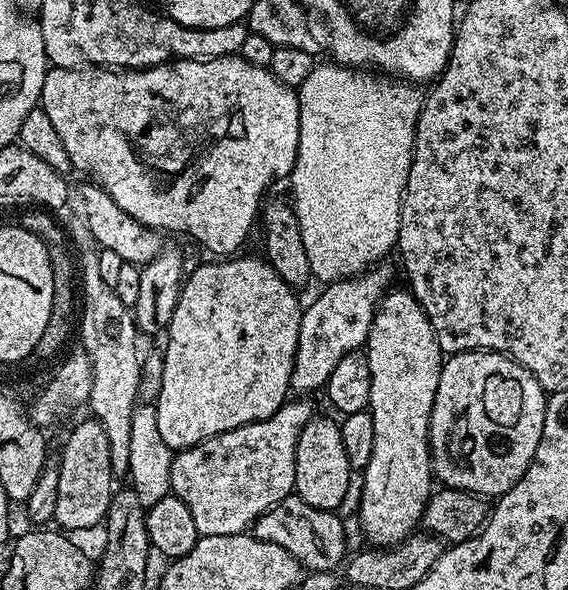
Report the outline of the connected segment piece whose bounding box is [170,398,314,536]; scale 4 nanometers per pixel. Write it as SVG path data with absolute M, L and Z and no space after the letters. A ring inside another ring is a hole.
M292 398L285 402L270 418L212 436L193 448L179 449L170 466L171 495L182 498L190 506L194 526L201 536L225 536L247 533L258 517L266 514L275 504L281 504L293 495L296 486L296 447L306 422L314 419L311 399Z

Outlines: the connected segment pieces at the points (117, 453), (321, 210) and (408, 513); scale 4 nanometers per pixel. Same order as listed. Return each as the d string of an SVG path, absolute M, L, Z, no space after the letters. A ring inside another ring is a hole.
M76 218L72 228L70 224L70 240L75 247L77 244L81 248L80 256L78 252L78 268L82 273L82 311L78 316L78 344L90 358L90 366L94 370L94 386L90 386L87 407L92 408L91 415L102 426L102 430L106 430L106 439L110 442L110 466L113 473L124 474L130 466L130 422L138 406L136 395L142 363L142 352L136 349L136 336L138 337L136 317L132 315L132 310L122 302L122 298L118 298L112 285L102 282L102 274L98 270L100 253L96 249L97 242L90 234L83 218Z
M323 62L317 63L316 68L310 74L310 78L306 78L306 82L302 82L302 86L298 89L298 95L300 98L300 133L298 134L298 154L296 155L296 161L292 167L292 175L290 177L290 183L292 183L292 197L290 197L290 203L292 205L292 211L295 212L298 218L298 226L302 230L302 246L306 246L306 258L310 261L310 270L313 277L318 281L321 280L321 285L327 286L333 284L336 280L348 280L352 276L359 276L361 272L368 271L369 268L379 265L380 260L388 251L397 247L400 239L400 211L402 210L402 202L404 201L404 191L406 190L406 182L408 181L408 175L410 174L410 166L412 165L412 152L414 151L414 138L416 137L416 123L420 117L420 109L422 107L422 92L419 92L417 85L412 82L405 82L400 78L393 78L387 74L377 74L372 70L357 70L351 66L345 66L335 62Z
M389 290L385 292L380 300L380 305L376 307L374 322L370 326L370 334L368 335L368 343L366 345L368 361L370 362L370 402L368 403L367 411L371 412L374 418L374 454L370 454L370 462L362 470L364 485L360 488L360 513L358 513L358 519L365 537L376 546L391 546L399 544L401 540L407 540L409 536L417 531L418 525L423 521L424 506L428 503L428 497L434 491L432 453L428 450L428 431L430 430L430 418L432 417L434 398L438 394L440 369L443 368L446 359L445 353L441 352L436 341L434 326L430 326L430 318L426 318L426 314L422 310L420 303L416 301L415 296L408 290L403 290L404 292L396 291Z

